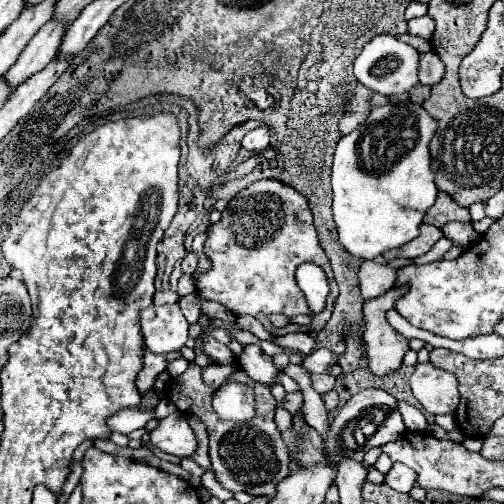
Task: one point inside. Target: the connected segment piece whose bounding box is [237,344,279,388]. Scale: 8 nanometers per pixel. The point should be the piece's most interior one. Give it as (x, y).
(259, 367)

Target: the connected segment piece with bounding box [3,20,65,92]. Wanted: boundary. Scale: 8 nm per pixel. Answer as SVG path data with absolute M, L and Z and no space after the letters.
M49 20L33 38L31 42L25 46L25 50L21 52L19 60L13 64L13 68L3 76L3 80L7 82L9 90L13 92L13 88L17 88L17 84L23 84L29 76L41 72L41 68L45 68L45 64L49 64L61 44L61 38L65 34L65 26L59 22Z

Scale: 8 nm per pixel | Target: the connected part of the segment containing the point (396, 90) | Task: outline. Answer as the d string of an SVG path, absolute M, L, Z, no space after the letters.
M379 34L371 42L365 44L361 54L355 58L355 76L361 84L365 84L369 90L375 90L383 96L393 96L393 94L403 94L409 92L417 82L417 66L419 66L419 52L411 48L409 44L401 42L395 36L389 34Z

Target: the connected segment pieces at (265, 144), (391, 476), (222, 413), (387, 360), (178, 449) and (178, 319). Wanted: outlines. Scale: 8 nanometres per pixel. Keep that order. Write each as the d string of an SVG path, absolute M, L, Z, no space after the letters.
M261 126L261 128L251 130L251 132L243 138L241 146L243 146L245 150L249 150L249 152L263 152L263 150L267 150L267 148L271 146L271 130L269 130L267 126Z
M393 464L385 476L385 484L397 492L409 492L415 482L415 472L405 464Z
M225 380L213 394L213 408L221 420L247 422L255 416L255 396L253 388Z
M407 286L399 288L399 290L387 290L383 296L379 298L373 298L373 300L367 300L365 306L363 306L363 316L365 316L365 332L363 332L363 342L365 342L365 362L367 362L367 368L373 376L387 376L391 372L395 372L401 362L403 362L403 356L405 352L409 350L409 342L405 336L401 336L397 330L391 328L391 324L387 322L385 318L385 312L389 308L393 308L395 300L405 292Z
M173 412L171 416L163 418L161 424L149 436L155 448L177 458L191 458L197 450L197 436L187 424L183 412Z
M179 304L145 308L141 312L141 330L145 346L155 354L177 352L189 338L189 322L185 320Z

